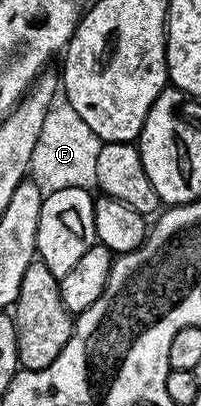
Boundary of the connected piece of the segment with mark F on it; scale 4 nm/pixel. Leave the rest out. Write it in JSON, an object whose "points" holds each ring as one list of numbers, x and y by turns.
{"points":[[64,97,53,100,47,118,43,120,43,129,39,129,39,141,35,141,35,153,31,153,29,175,32,182,40,185,42,192,59,189,92,188,97,181,95,168,99,161,101,138,71,109]]}

